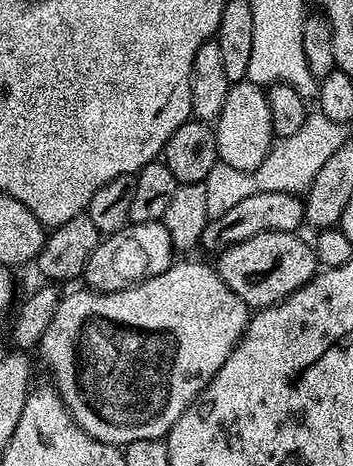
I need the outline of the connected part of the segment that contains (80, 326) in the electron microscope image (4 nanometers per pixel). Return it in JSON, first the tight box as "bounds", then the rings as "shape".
{"bounds":[39,262,251,445],"shape":[[[174,262],[163,273],[125,291],[80,290],[60,296],[39,352],[53,374],[52,386],[73,420],[91,437],[114,445],[165,439],[175,421],[237,348],[251,318],[249,306],[205,263]]]}

